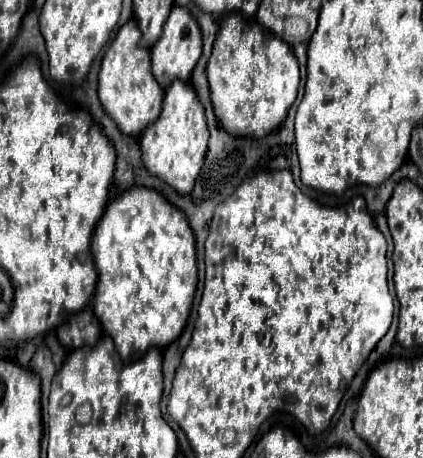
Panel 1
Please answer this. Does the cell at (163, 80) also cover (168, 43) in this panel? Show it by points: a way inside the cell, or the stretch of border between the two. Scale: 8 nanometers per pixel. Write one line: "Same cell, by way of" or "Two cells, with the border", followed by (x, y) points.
Same cell, by way of (161, 78), (162, 50)

